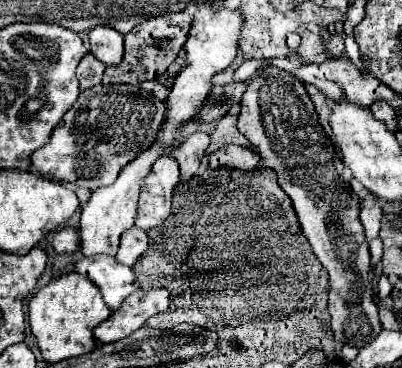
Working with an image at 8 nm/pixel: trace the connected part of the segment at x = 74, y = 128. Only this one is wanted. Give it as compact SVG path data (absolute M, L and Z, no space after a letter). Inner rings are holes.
M97 84L79 94L77 102L63 114L51 140L31 156L31 168L39 174L97 190L115 182L119 170L139 152L147 150L163 122L165 102L133 84Z

